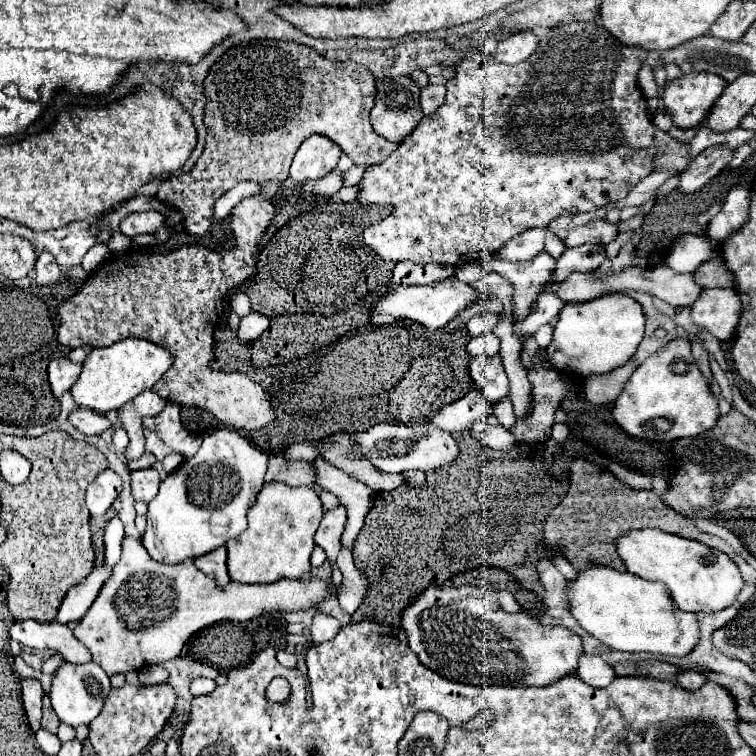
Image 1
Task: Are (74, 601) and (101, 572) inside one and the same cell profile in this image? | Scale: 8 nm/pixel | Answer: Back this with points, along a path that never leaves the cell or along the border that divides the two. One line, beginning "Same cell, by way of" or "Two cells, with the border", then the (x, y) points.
Same cell, by way of (88, 589)

